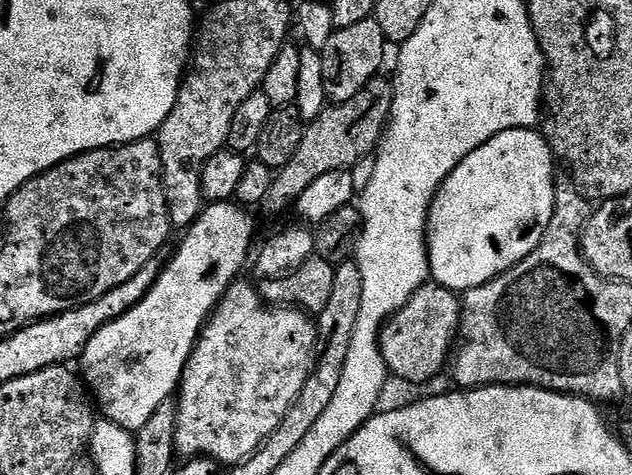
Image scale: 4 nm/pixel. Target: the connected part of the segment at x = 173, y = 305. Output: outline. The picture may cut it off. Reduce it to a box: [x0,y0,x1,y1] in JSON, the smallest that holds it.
[81,200,255,433]

